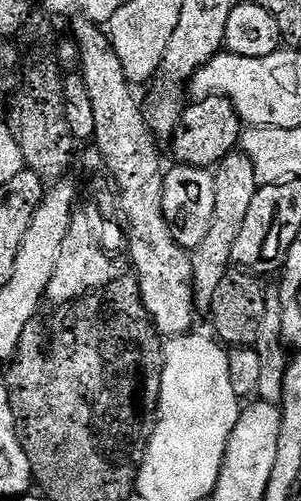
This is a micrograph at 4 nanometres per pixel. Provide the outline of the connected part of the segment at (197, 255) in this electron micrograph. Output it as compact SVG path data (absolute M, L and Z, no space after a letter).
M242 150L229 153L220 164L216 164L213 175L213 222L209 222L205 239L196 248L190 249L195 279L195 307L199 310L210 309L213 294L217 294L217 286L221 286L221 278L225 278L225 274L232 267L233 242L237 242L237 237L241 235L241 225L249 214L253 194L261 186L255 181L257 173L253 170L253 162L249 162Z

